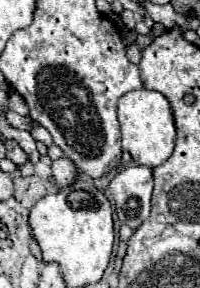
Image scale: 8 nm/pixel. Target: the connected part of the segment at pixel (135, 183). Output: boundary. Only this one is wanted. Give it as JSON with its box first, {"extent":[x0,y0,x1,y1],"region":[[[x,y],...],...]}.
{"extent":[109,165,153,229],"region":[[[145,165],[125,167],[109,185],[121,223],[137,229],[149,217],[153,173]]]}

